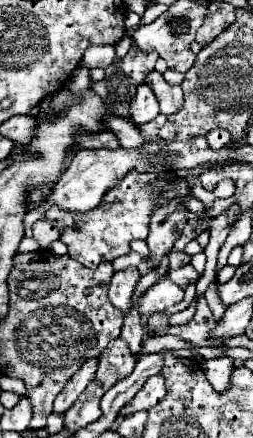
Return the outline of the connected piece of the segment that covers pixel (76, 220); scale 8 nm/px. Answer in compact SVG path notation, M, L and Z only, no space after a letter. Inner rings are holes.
M136 170L128 172L124 180L114 186L112 190L106 192L102 202L90 210L88 214L68 214L64 210L52 210L44 214L42 218L48 218L56 224L60 232L60 240L68 246L68 256L78 260L80 264L88 268L96 268L102 261L113 261L118 256L124 256L130 252L130 240L134 238L146 238L148 236L148 224L150 224L150 214L152 214L152 204L158 200L164 204L166 200L174 198L174 190L168 190L162 198L157 194L150 194L146 190L146 184L158 178L156 174L140 174Z

